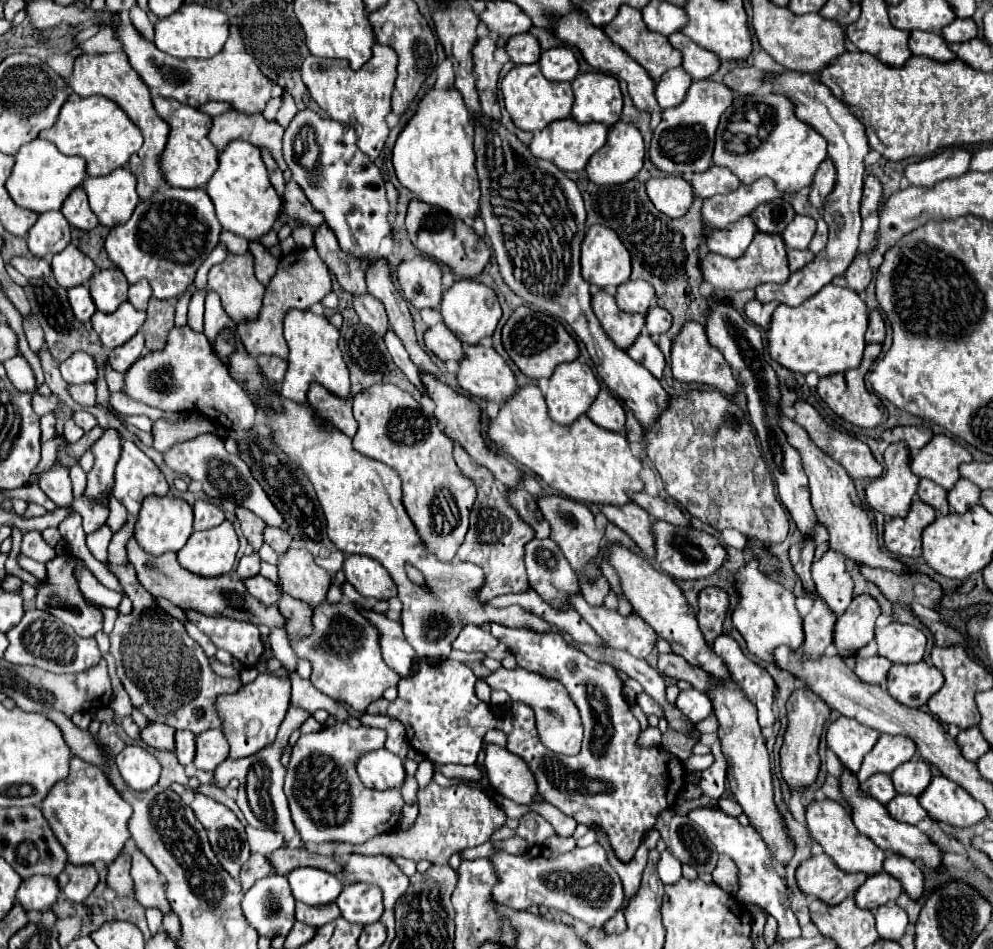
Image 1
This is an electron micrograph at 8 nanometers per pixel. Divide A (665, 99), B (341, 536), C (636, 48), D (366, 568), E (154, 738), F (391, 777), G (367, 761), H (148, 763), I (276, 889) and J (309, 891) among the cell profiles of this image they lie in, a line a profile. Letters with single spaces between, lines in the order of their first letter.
A
B
C
D
E
F G
H
I
J

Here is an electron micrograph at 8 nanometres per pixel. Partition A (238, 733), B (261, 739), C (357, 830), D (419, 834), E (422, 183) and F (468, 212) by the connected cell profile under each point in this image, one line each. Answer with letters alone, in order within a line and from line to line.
A B
C
D
E F

